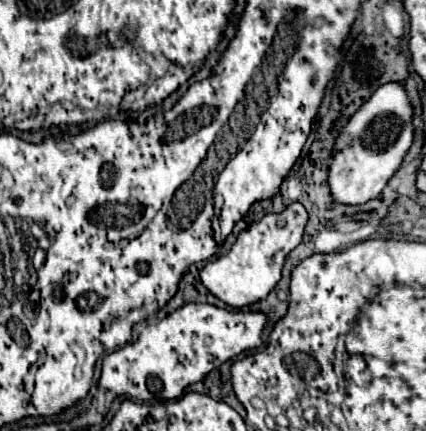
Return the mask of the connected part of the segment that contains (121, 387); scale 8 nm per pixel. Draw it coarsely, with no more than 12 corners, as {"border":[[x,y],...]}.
{"border":[[188,303],[104,357],[118,395],[178,399],[268,315]]}

